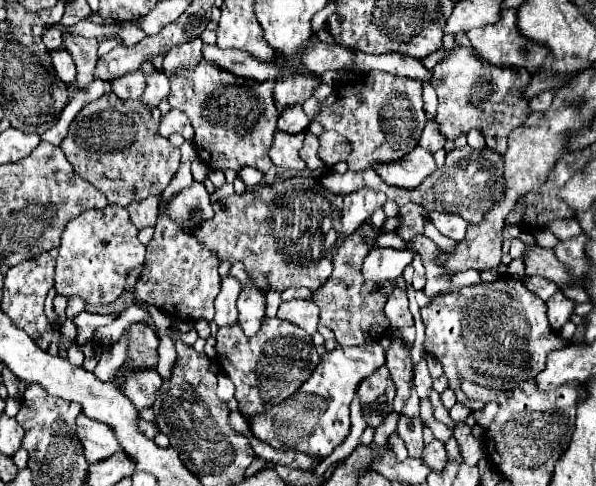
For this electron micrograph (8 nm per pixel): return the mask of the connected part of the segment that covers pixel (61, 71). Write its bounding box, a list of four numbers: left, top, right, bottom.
[50,49,76,83]

